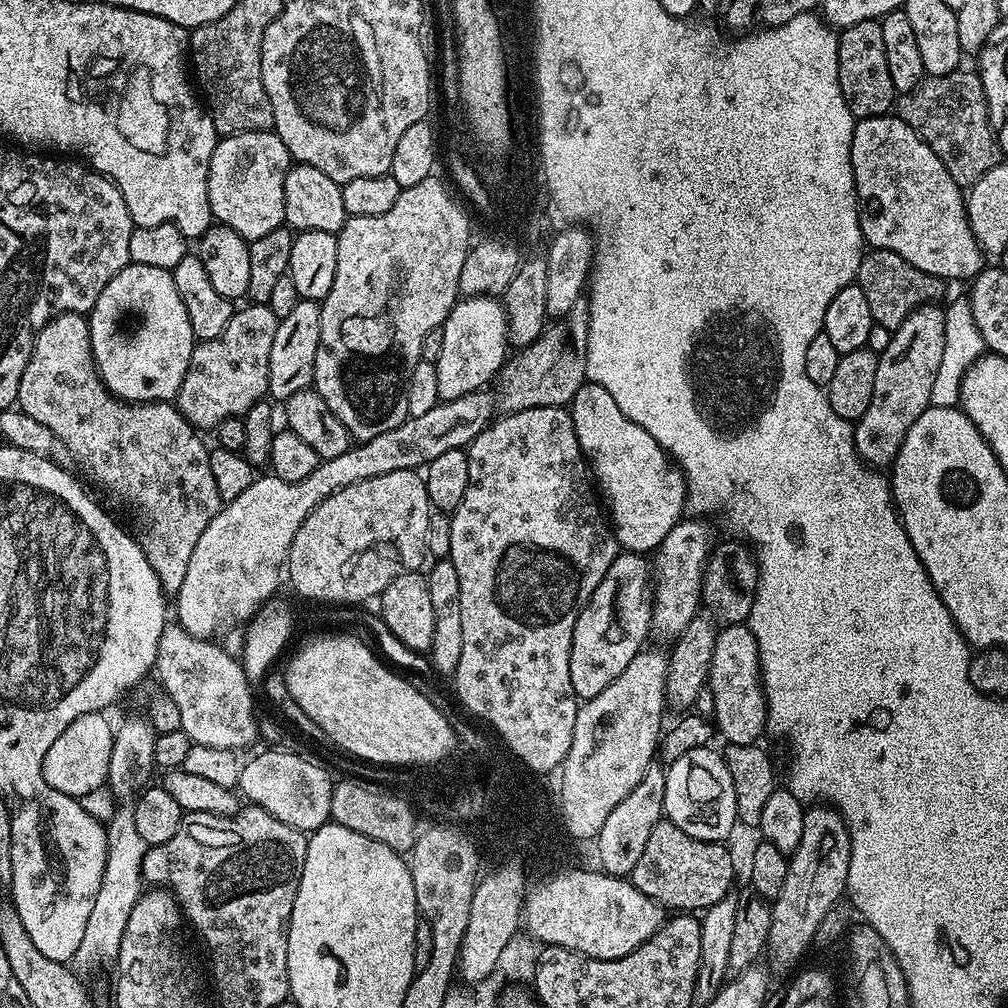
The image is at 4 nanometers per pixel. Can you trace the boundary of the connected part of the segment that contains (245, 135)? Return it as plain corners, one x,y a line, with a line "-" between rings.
275,131
243,132
217,139
208,171
208,197
215,223
224,224
249,242
281,227
289,167
288,151

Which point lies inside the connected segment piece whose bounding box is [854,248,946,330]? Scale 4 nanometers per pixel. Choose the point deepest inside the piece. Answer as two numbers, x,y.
893,288

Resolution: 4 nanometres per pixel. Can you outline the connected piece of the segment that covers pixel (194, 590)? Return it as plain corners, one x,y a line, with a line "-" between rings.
488,390
471,392
453,400
440,400
432,410
427,410
426,414
409,416
394,430
378,434
378,438
353,443
352,447
346,450
346,454
338,454
338,458
321,460
320,465
307,478
302,478
302,482
286,482
271,474
257,475
250,482
250,486
246,486
244,493
238,494
238,498
227,501
221,507
219,514
206,526
206,530
202,530
202,538
198,538
194,554
190,554
190,562
186,566
186,578
182,578
182,586
174,594
176,600
174,616
177,623
194,637
211,639
215,637
216,632
230,627
233,623
243,625
250,621
256,612
267,605
264,603
275,594
276,587
280,584
280,576
282,580
282,569
288,559
290,546
294,542
294,534
298,534
302,522
306,522
308,515
327,496
333,496
339,488
345,488
354,482
390,474
394,470
423,469
428,461
446,454
446,450
467,449
473,438
493,419
497,408
493,393

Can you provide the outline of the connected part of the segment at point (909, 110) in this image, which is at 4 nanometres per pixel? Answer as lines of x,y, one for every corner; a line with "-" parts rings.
957,70
941,76
925,75
924,81
913,92
905,92
899,97
898,115
920,135
926,146
930,146
930,150
934,150
934,154
938,154
942,166
946,166
950,178
954,178
956,184
971,186
978,182
978,178
982,178
982,174
986,174
986,170
1001,163
1002,153
992,124
988,121
988,103
980,77
975,71
964,71

